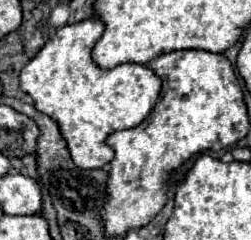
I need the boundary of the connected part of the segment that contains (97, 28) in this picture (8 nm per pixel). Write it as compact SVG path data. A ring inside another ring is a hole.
M97 17L63 25L45 43L45 47L23 67L21 89L35 99L35 107L55 119L67 139L73 163L81 169L105 167L115 151L105 143L109 133L139 125L155 107L161 81L147 65L123 63L113 69L101 69L93 63L91 51L105 25Z

